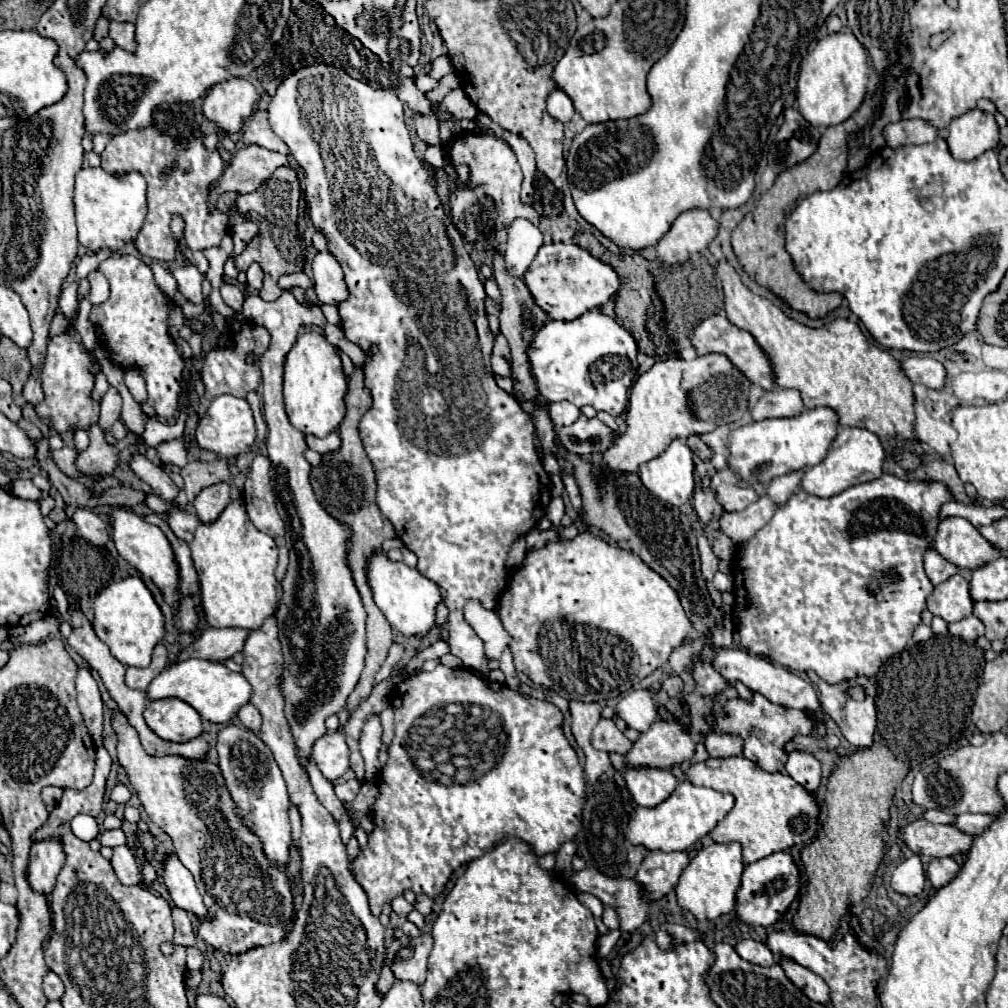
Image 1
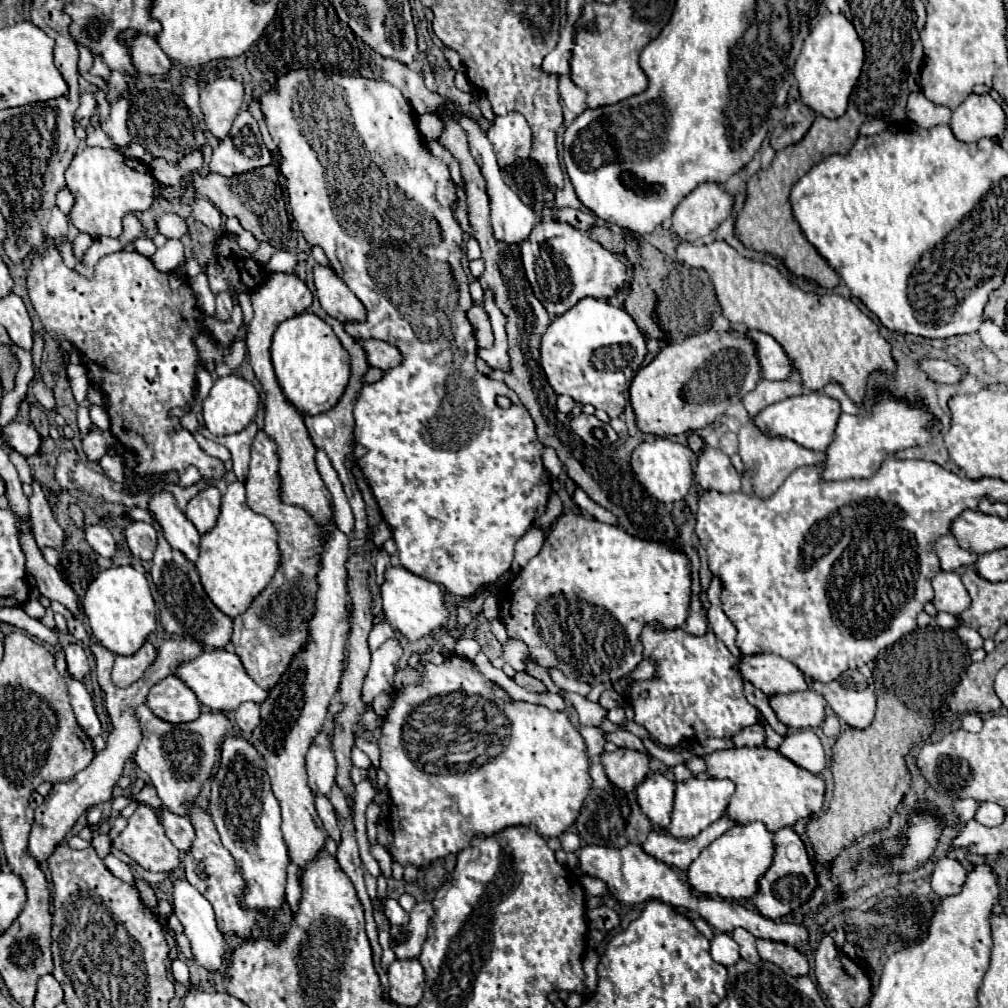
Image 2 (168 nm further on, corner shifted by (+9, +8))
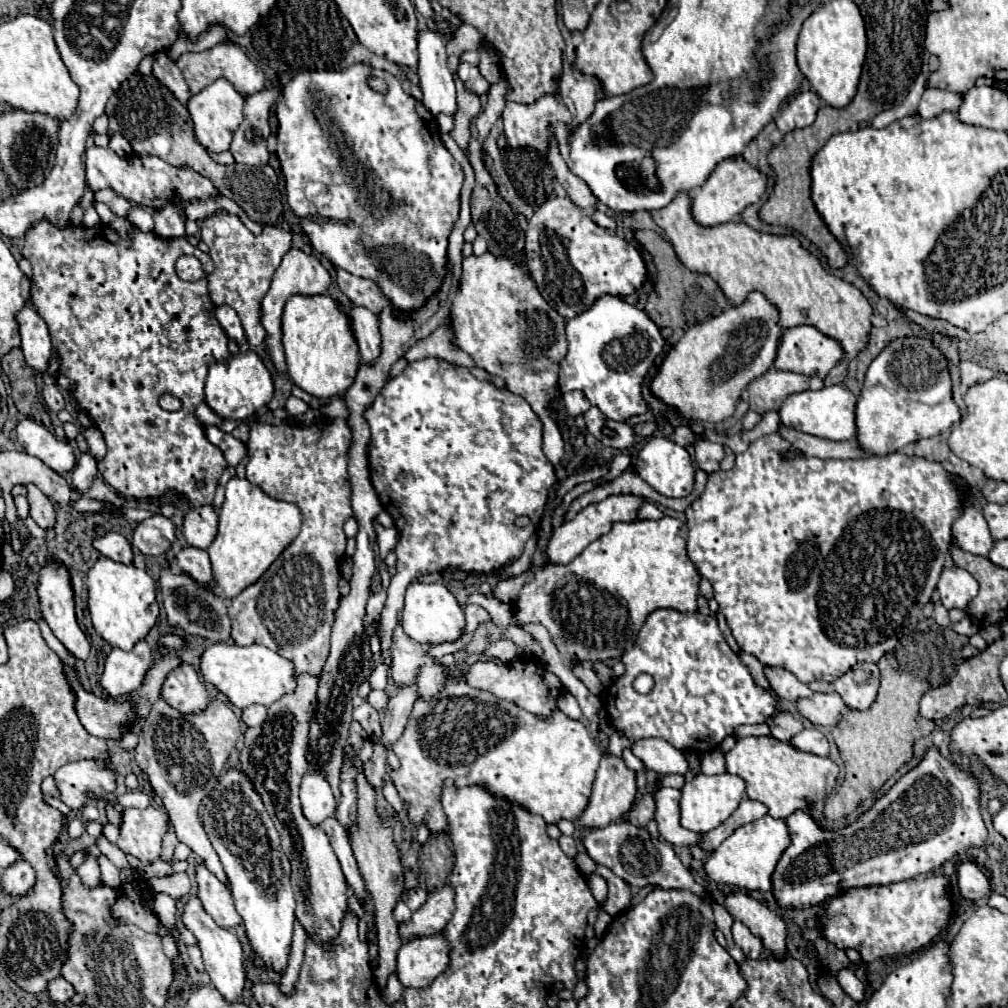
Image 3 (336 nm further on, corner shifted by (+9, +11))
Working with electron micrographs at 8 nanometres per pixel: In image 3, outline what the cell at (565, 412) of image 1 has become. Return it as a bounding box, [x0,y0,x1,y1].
[563,391,591,417]

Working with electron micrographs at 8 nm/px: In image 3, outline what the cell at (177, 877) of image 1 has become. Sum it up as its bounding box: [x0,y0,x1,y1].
[181,895,245,1001]

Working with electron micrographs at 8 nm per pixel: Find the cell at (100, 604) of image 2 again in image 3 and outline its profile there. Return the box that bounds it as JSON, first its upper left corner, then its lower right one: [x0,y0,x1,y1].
[87,557,159,651]

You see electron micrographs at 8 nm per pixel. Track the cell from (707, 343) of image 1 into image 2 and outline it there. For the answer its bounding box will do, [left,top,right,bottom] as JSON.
[747,330,795,380]

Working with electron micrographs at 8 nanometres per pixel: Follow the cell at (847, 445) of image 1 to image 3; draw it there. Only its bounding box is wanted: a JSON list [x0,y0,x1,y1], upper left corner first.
[855,339,959,457]

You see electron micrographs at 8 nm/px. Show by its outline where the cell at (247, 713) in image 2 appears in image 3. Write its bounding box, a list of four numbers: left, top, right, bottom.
[243,705,267,727]

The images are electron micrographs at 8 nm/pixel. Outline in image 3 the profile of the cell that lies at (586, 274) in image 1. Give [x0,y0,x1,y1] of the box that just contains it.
[525,197,647,317]

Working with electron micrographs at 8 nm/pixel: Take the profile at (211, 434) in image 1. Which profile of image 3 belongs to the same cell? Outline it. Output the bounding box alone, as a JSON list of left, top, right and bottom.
[205,351,273,421]

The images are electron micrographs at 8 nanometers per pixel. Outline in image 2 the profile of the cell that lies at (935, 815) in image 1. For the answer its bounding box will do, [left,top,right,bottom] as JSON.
[953,798,981,820]

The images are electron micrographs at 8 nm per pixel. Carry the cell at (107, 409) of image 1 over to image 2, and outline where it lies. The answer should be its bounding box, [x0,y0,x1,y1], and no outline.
[83,426,115,462]

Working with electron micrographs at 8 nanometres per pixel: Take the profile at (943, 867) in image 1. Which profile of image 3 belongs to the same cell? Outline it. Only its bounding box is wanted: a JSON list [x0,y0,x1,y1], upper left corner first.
[955,861,989,899]

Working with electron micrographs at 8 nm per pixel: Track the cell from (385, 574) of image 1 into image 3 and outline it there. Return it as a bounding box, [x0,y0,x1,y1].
[401,581,465,645]

